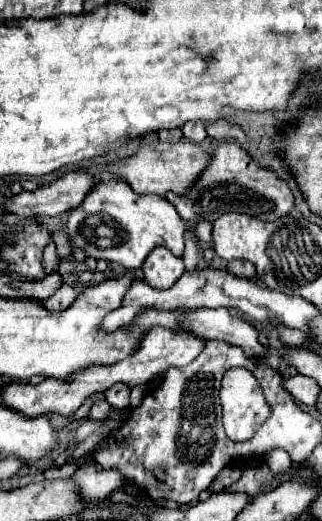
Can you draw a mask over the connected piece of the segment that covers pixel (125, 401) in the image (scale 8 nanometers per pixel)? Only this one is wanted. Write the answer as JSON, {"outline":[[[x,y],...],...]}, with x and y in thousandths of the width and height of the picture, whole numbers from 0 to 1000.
{"outline":[[[360,735],[360,739],[348,739],[348,747],[335,747],[323,754],[323,762],[354,785],[398,781],[404,777],[404,743],[385,735]]]}

